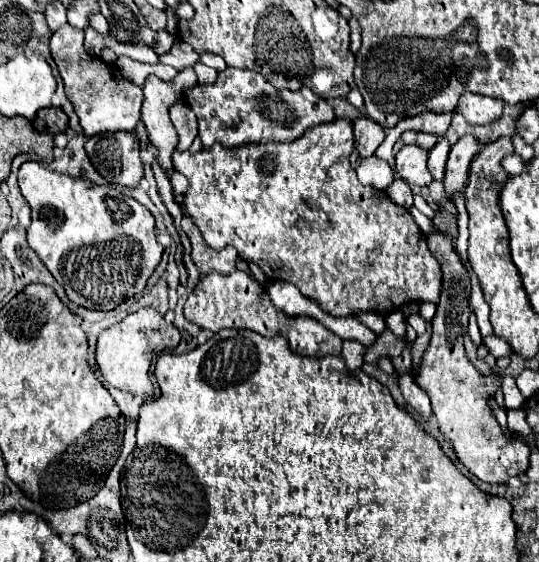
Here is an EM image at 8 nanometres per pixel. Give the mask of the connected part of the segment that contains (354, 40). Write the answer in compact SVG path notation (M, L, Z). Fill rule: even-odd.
M355 17L349 19L349 25L351 25L351 51L353 51L353 55L357 55L359 47L361 47L361 27Z

